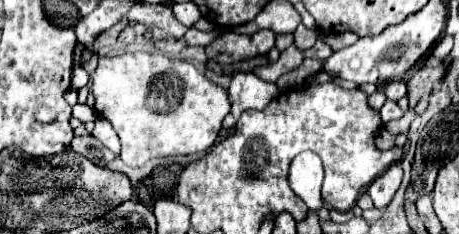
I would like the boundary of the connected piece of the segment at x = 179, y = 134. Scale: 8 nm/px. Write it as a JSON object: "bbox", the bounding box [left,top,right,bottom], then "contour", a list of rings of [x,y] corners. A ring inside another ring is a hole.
{"bbox":[92,52,230,168],"contour":[[[146,52],[122,54],[114,58],[100,56],[98,68],[92,78],[92,96],[96,114],[112,124],[122,142],[120,158],[132,168],[142,166],[152,158],[206,152],[216,142],[218,132],[222,128],[222,120],[230,112],[228,92],[222,86],[212,84],[190,62]]]}

